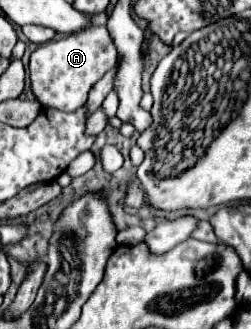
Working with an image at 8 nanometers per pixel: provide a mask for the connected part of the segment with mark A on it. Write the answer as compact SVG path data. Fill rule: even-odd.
M88 27L88 31L80 31L80 35L48 41L40 45L30 57L32 93L46 107L74 111L76 107L86 103L92 85L112 69L116 55L116 45L106 27Z

